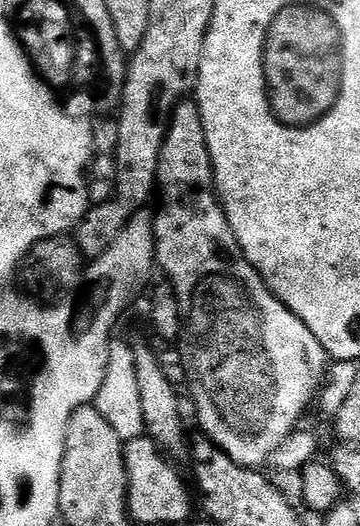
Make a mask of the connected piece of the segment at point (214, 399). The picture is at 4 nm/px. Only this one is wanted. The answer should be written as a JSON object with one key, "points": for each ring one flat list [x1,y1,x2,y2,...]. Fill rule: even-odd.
{"points":[[183,101,174,108,170,116,170,128,166,131,164,149,160,153,160,165,158,166,158,186,157,194,162,195,162,208,154,215,154,257,157,266,162,267,165,278,174,286,176,297,180,301,182,310,182,338,180,340,180,350,182,360,186,366,186,382,188,392,194,398,194,411,198,414,198,423,202,426,201,434,210,439,232,461,236,461,241,467,252,467,262,469,270,462,270,458,284,445,284,441,299,426,302,414,310,407,310,402,314,403,319,398,323,388,323,382,327,377,328,356,326,351,312,337,312,329,292,313,292,309,285,307,274,295,270,287,260,277,260,273,252,264,242,257,242,252,238,250,238,242,228,225,228,217,222,208,222,202,218,200,218,192,214,190,214,170,210,164,210,154,208,153,208,141,204,137,204,121,200,117,200,109,197,102]]}

